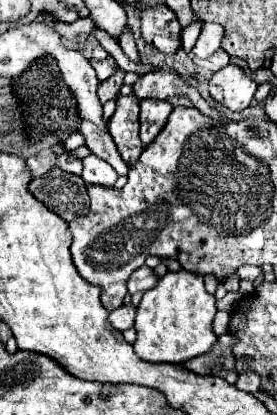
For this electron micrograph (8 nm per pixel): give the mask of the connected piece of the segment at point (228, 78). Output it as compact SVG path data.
M233 63L213 73L209 81L211 97L221 105L229 107L231 111L241 111L249 107L257 87L259 85L239 65L233 65Z

